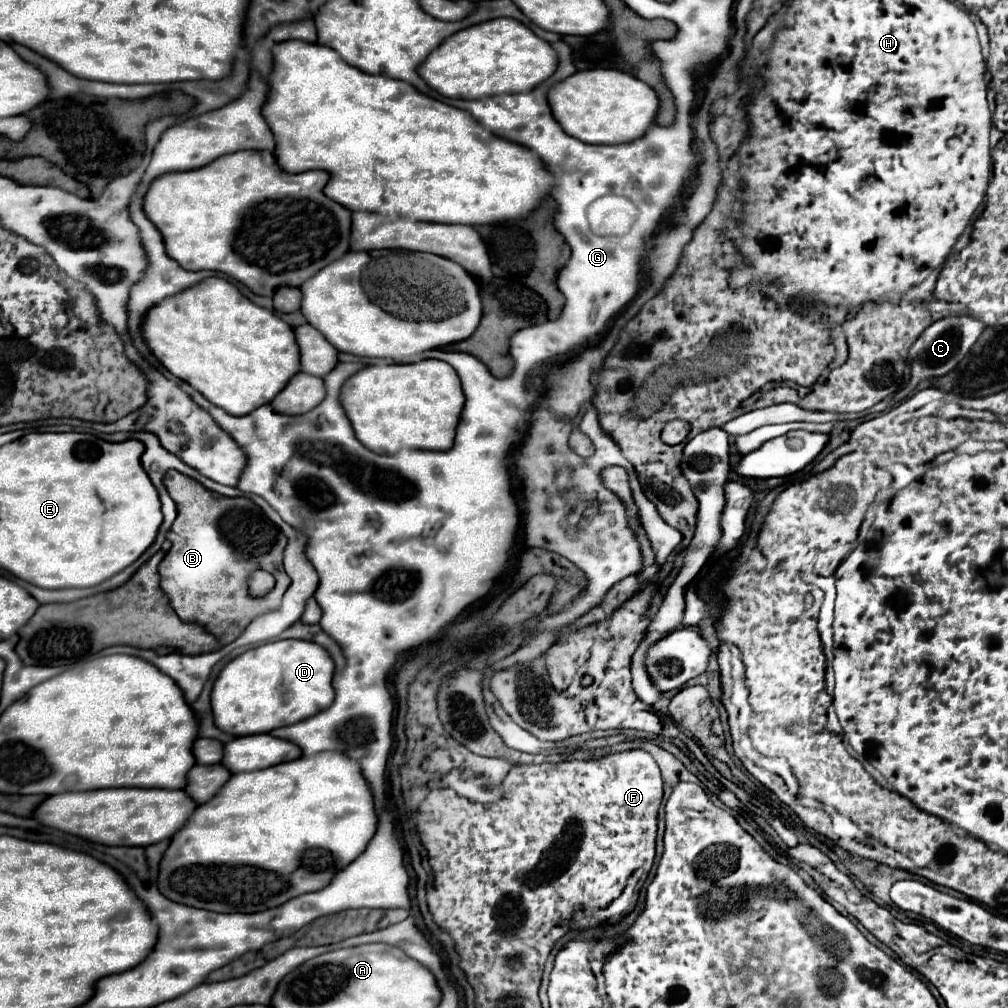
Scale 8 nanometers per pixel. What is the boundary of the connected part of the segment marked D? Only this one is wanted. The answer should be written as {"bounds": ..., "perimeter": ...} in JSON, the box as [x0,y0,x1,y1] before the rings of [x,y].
{"bounds":[211,639,335,737],"perimeter":[[[285,639],[285,641],[273,641],[265,643],[261,647],[249,649],[229,661],[219,677],[213,683],[211,691],[211,709],[215,725],[233,737],[241,735],[257,735],[257,733],[269,733],[277,727],[293,725],[301,719],[307,719],[309,715],[315,715],[323,709],[327,709],[335,699],[335,689],[331,685],[333,681],[333,659],[329,653],[311,641],[299,641],[299,639]]]}

